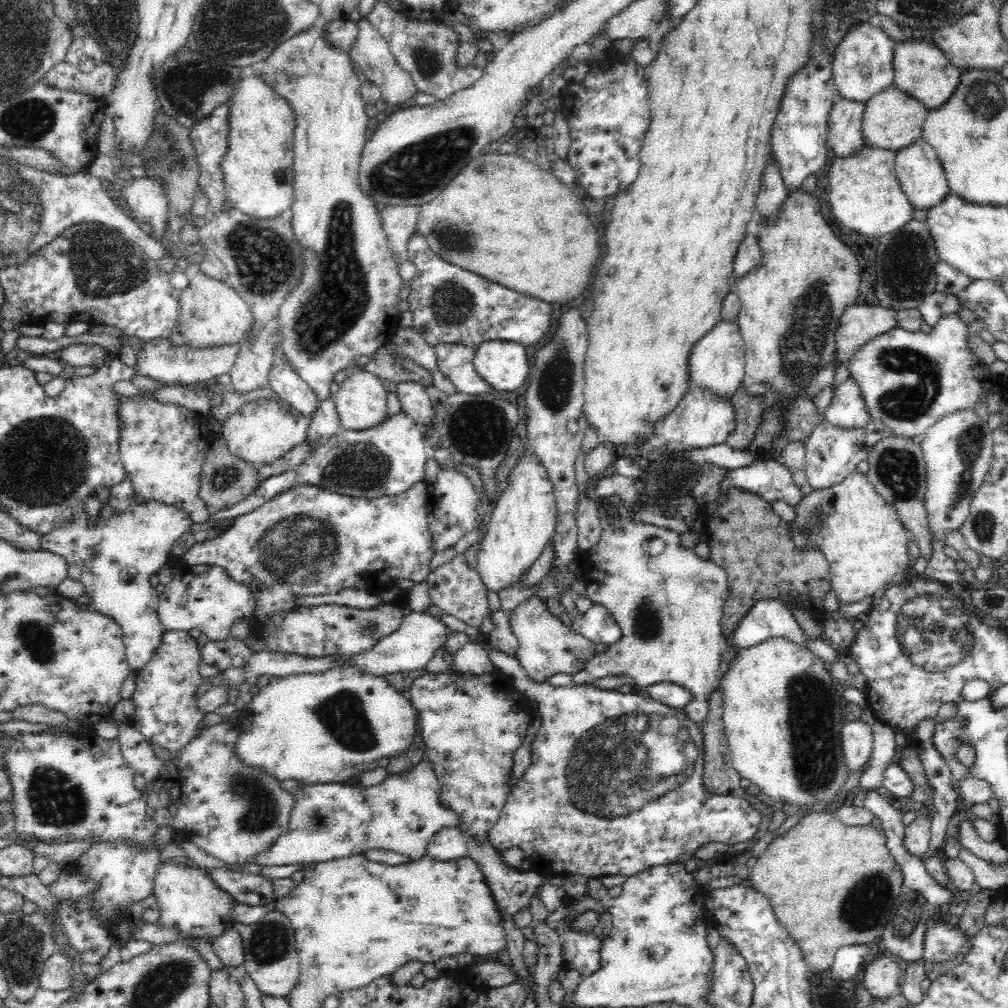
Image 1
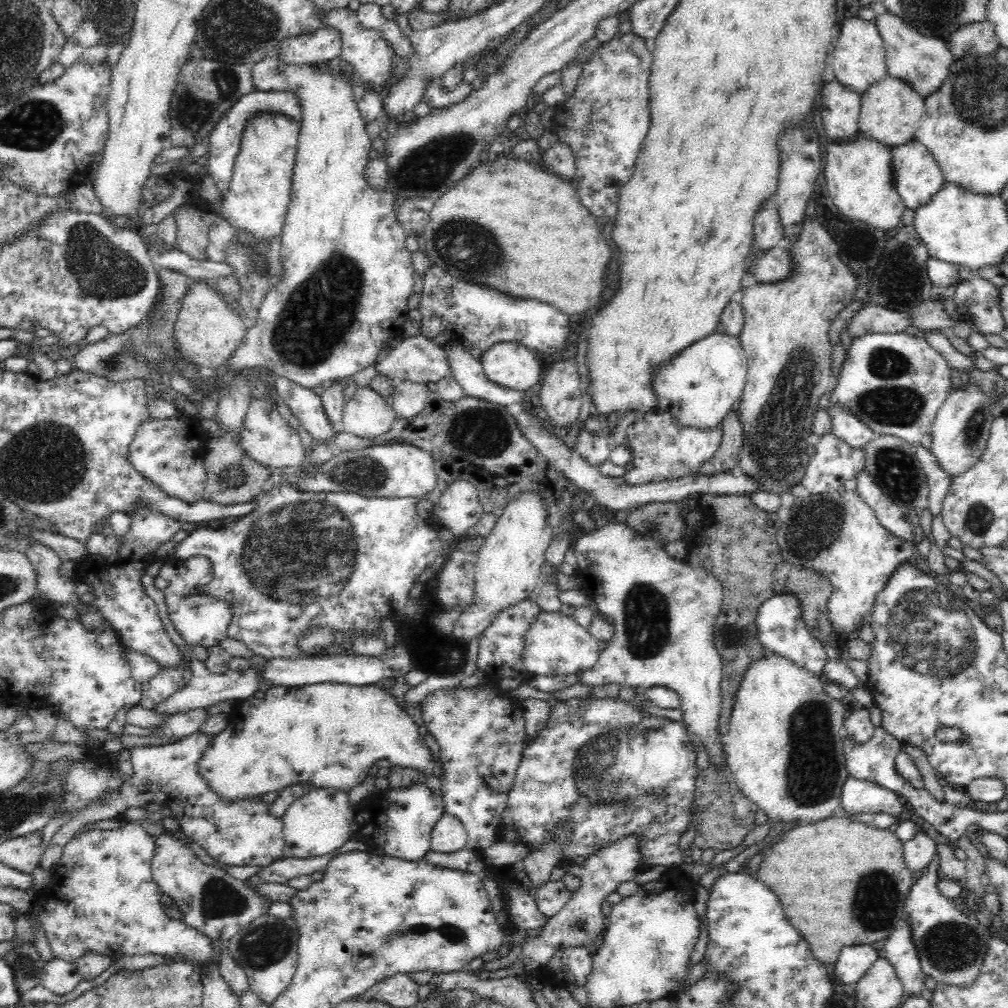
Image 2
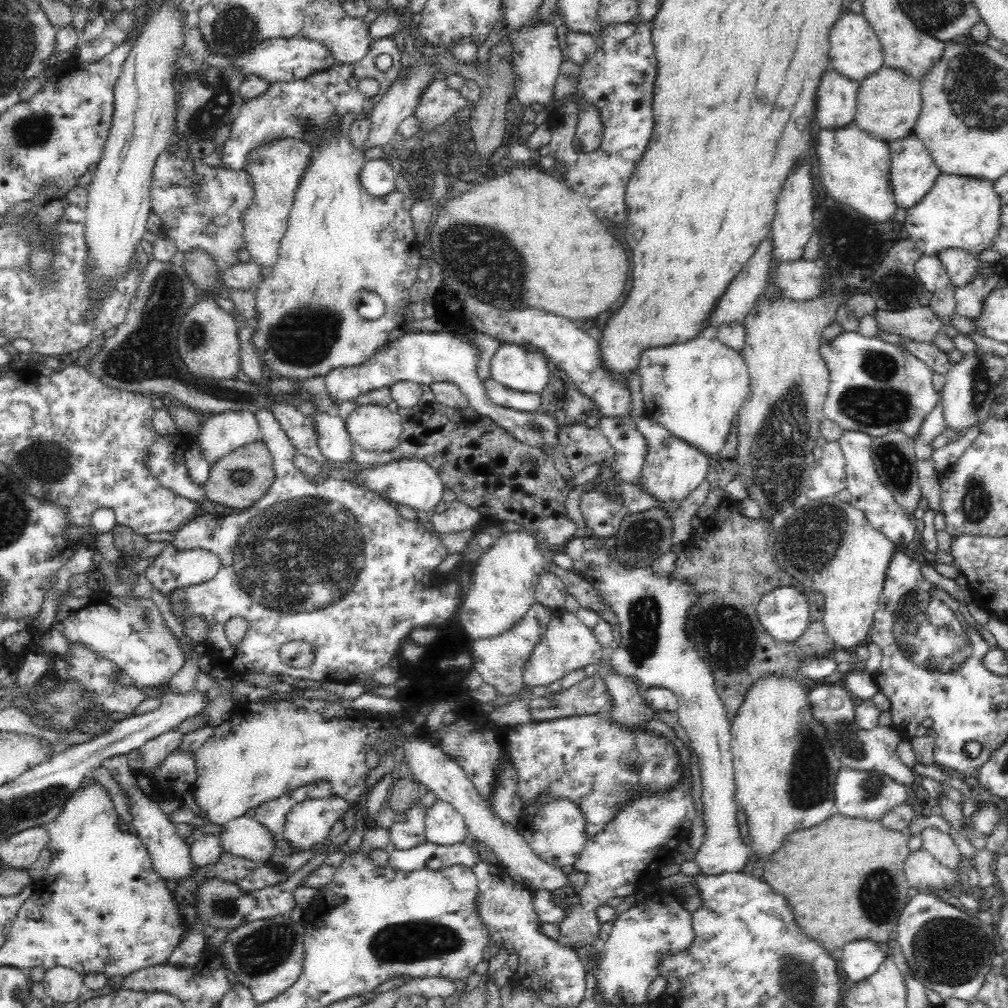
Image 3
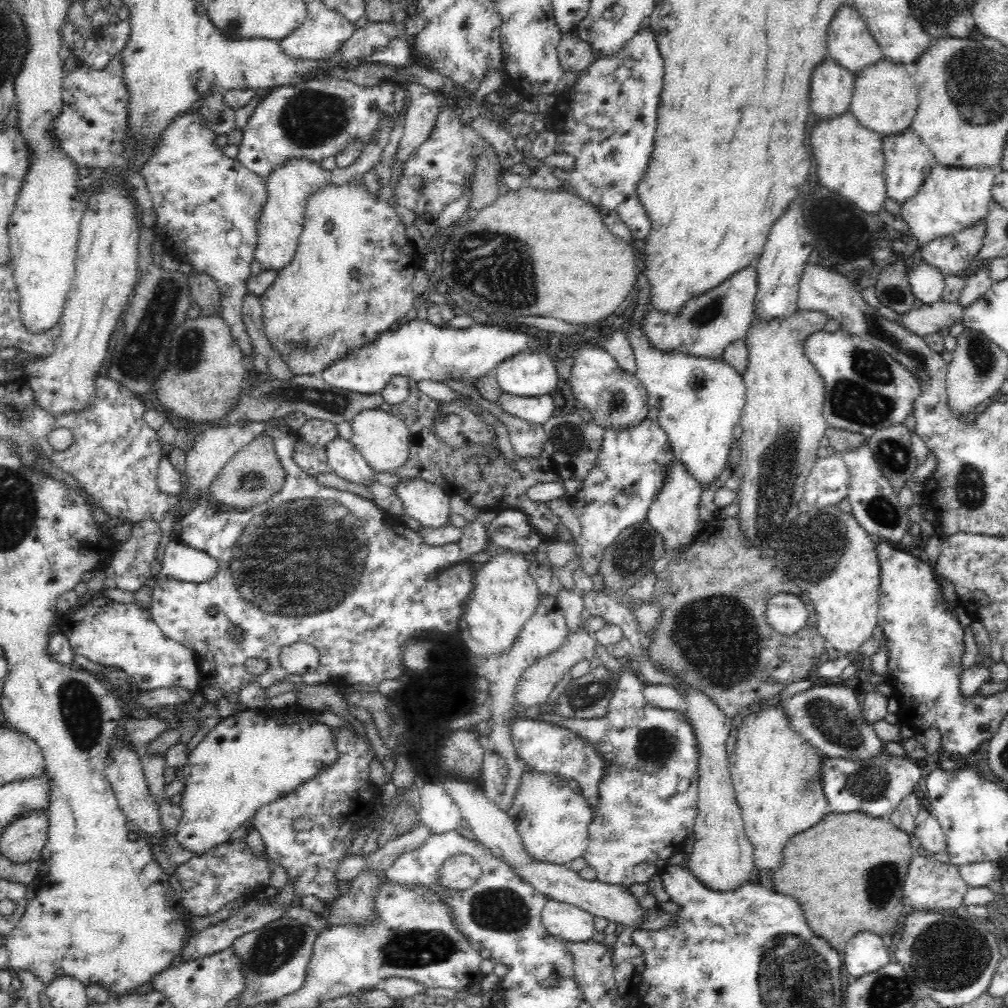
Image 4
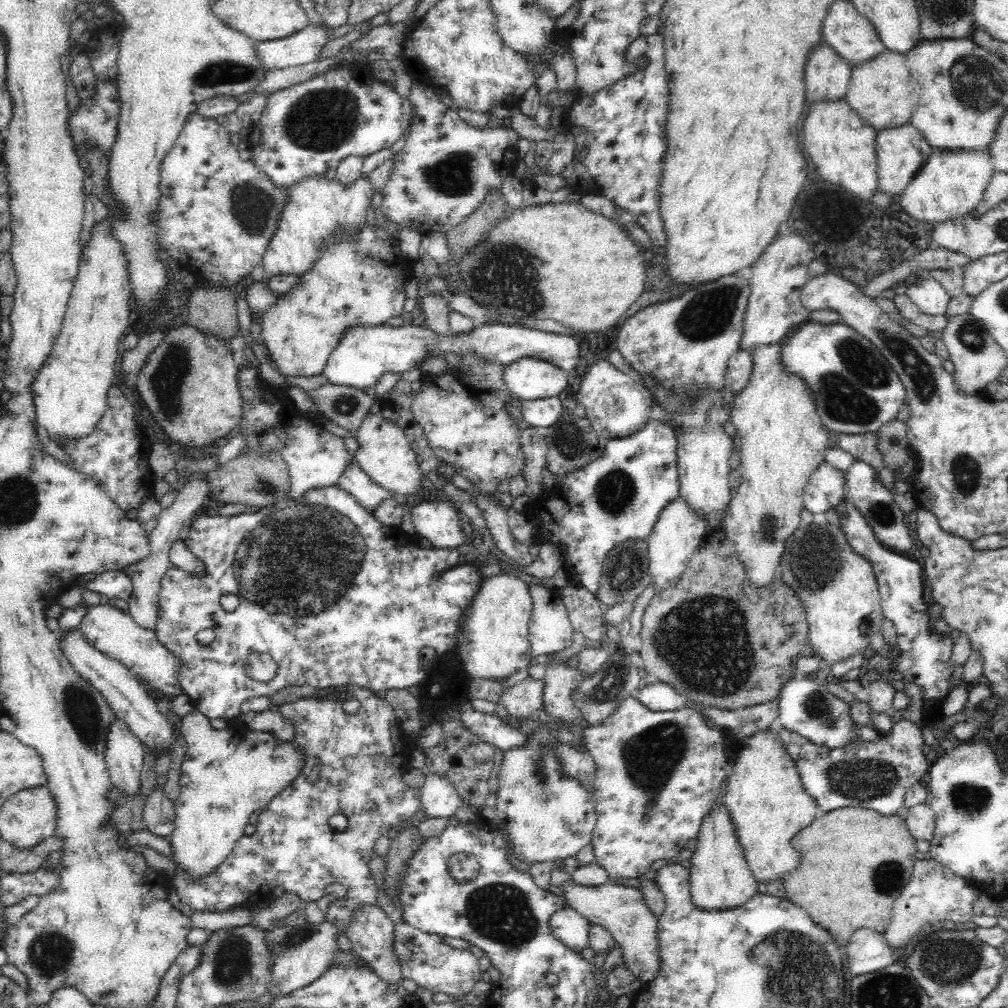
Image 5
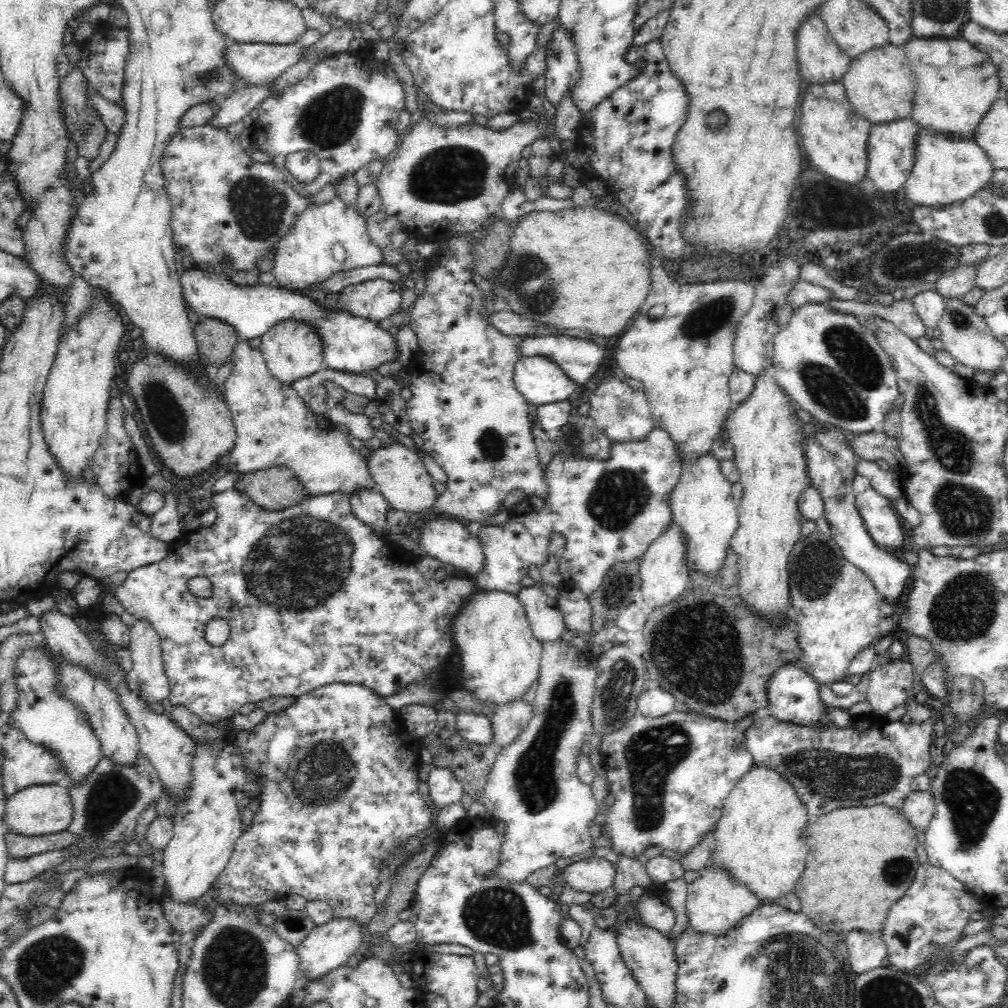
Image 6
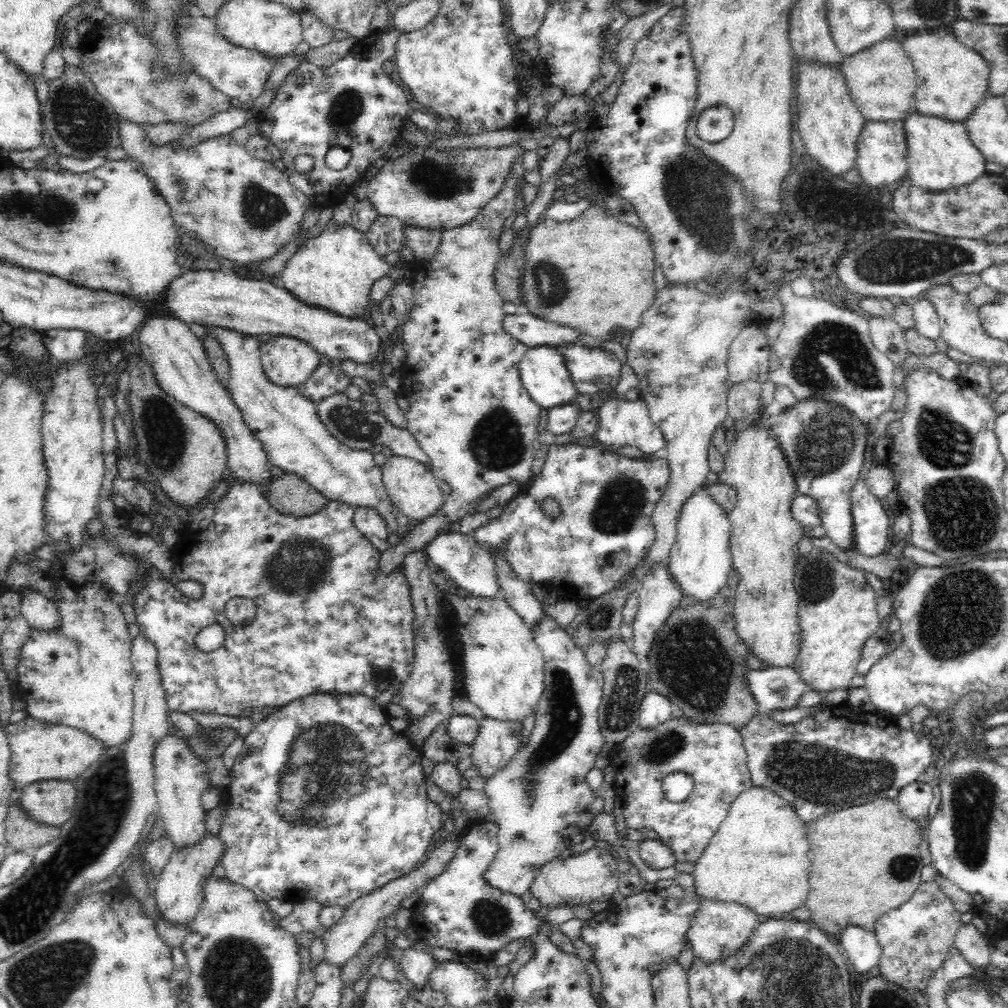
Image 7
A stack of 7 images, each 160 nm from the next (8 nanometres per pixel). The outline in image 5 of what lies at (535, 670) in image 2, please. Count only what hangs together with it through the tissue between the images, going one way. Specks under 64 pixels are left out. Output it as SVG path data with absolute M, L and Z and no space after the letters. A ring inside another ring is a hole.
M528 676L521 682L511 686L499 696L507 716L510 718L528 718L538 708L542 708L543 681L536 681Z

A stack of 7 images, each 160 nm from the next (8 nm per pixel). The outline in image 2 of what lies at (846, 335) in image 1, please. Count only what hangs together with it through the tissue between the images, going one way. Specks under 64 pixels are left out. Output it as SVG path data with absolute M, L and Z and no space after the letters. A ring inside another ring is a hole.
M872 302L866 303L847 324L850 336L858 337L866 332L894 334L910 332L913 326L911 313L888 310Z

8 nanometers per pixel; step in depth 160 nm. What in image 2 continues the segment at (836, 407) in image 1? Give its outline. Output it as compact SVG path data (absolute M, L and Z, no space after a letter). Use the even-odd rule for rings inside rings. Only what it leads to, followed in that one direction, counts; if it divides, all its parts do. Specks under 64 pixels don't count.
M829 407L827 410L832 417L833 433L852 449L864 450L865 446L878 436L848 414L847 410Z

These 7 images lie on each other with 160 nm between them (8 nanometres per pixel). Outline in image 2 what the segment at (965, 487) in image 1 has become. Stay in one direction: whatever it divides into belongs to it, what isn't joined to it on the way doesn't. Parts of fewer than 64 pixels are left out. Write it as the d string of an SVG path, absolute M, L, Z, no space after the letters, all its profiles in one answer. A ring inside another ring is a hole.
M968 382L954 390L938 410L930 430L932 445L929 449L937 458L939 465L950 475L951 480L973 466L984 452L995 420L991 397L975 384Z

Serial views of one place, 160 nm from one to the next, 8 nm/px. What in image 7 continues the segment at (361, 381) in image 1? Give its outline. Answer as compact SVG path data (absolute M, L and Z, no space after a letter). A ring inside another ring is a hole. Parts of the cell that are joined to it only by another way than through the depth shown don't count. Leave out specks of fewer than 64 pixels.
M393 455L386 459L381 466L383 486L392 504L399 508L412 522L422 522L433 517L443 507L445 498L439 488L439 479L436 478L426 465L413 458Z

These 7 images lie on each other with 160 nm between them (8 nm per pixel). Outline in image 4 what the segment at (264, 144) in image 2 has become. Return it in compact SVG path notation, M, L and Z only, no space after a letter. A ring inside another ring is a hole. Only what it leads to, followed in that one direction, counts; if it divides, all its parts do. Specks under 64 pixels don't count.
M392 115L379 124L376 138L365 146L358 160L346 168L336 167L333 171L322 169L319 164L302 157L288 161L278 167L272 174L265 177L268 191L267 201L261 212L257 226L258 236L255 248L255 260L261 266L261 270L276 270L284 268L294 258L299 245L299 238L304 230L305 210L309 196L318 189L328 185L364 185L362 177L370 170L375 169L381 162L380 153L388 144L391 132L396 124L403 124L405 117Z

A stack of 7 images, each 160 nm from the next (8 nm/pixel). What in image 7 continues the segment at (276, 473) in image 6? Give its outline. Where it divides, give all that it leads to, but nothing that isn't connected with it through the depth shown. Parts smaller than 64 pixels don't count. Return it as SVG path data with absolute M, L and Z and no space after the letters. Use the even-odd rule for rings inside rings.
M286 472L277 479L270 493L262 493L265 499L283 515L296 518L320 512L330 502L297 474Z

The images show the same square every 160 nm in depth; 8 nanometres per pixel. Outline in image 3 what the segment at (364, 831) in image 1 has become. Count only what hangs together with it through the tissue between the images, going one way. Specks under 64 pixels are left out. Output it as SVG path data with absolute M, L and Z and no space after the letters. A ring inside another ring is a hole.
M340 797L299 802L287 814L285 840L298 851L320 846L348 808L348 801ZM419 802L405 813L396 815L396 823L388 831L389 848L411 850L425 842L425 810Z

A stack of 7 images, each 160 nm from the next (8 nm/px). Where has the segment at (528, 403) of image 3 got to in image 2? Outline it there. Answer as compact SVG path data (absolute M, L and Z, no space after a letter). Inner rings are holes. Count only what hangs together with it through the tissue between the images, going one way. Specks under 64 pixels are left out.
M450 340L445 348L446 355L450 359L452 376L462 386L466 397L479 398L509 409L516 409L514 408L516 404L522 404L524 392L516 392L510 388L506 390L491 382L487 378L481 362L466 352L461 344Z

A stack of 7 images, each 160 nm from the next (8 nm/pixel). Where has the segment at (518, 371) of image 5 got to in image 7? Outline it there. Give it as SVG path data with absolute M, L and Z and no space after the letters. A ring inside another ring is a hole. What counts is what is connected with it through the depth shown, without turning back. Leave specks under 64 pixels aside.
M547 345L529 348L519 364L519 374L522 385L531 398L534 399L534 402L538 403L538 406L542 409L573 404L575 396L578 394L570 371L566 369L564 354L559 348Z

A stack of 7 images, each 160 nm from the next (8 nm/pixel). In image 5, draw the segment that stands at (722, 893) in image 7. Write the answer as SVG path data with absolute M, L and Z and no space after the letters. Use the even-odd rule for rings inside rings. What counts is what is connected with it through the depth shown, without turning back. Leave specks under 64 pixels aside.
M766 730L760 731L754 734L754 736L742 738L740 740L740 744L742 745L742 748L740 748L737 761L733 766L733 773L727 778L726 794L724 794L723 797L724 807L726 807L726 813L730 815L731 822L734 823L736 837L738 838L739 844L742 846L744 859L746 860L747 866L750 868L752 876L758 883L762 883L767 886L773 881L780 880L784 874L792 872L792 870L798 866L798 862L800 862L802 855L800 855L800 851L796 851L796 849L794 849L794 836L796 836L796 834L801 832L804 828L810 826L810 823L814 821L817 814L816 801L814 801L810 795L806 794L804 787L802 787L802 781L800 781L800 777L798 777L798 771L794 768L794 761L790 759L790 756L786 753L786 749L784 749L782 743L778 741L778 737L774 737L774 733L770 733L770 731Z

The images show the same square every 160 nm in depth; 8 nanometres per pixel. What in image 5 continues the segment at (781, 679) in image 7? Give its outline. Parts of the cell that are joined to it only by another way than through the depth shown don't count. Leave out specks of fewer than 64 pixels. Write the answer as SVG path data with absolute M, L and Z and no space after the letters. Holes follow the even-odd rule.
M790 676L782 684L776 698L778 703L778 720L780 724L792 732L801 734L810 742L817 744L821 750L826 748L840 748L846 742L855 738L856 725L850 719L850 707L840 698L830 693L826 685L814 682L814 677Z

